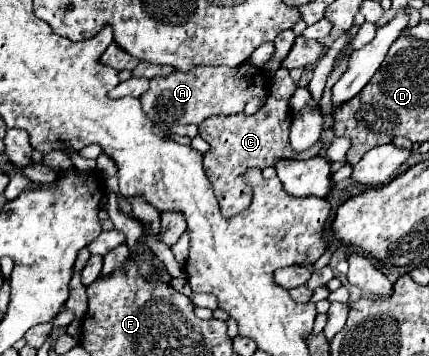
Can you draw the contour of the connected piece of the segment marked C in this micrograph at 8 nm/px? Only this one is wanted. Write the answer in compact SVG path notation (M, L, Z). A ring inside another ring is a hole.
M279 69L271 81L271 97L255 115L247 117L245 113L237 113L235 117L209 117L199 127L199 135L211 145L211 149L203 155L203 167L211 183L215 185L215 197L221 205L221 213L225 217L233 217L239 211L245 211L251 201L251 189L243 181L243 173L249 167L265 169L275 163L275 159L311 159L319 155L323 143L315 143L307 153L291 153L289 145L289 123L291 123L291 109L289 97L297 85L289 77L287 69Z

